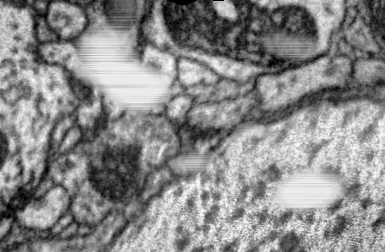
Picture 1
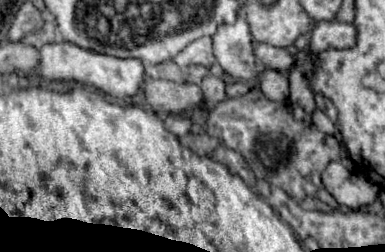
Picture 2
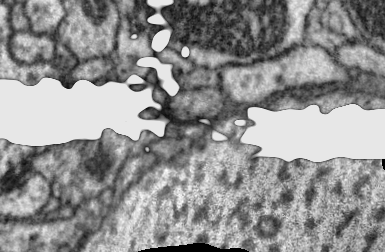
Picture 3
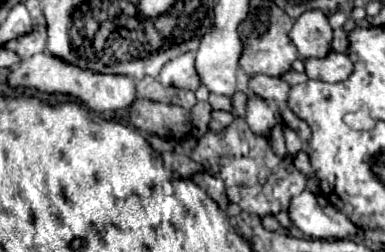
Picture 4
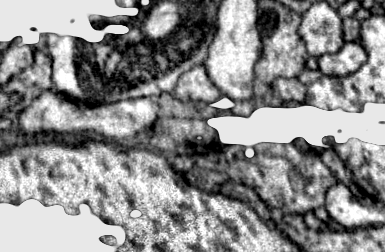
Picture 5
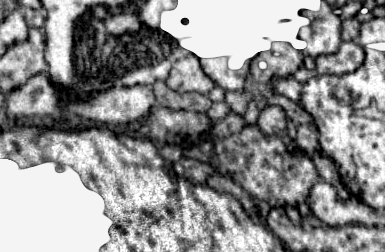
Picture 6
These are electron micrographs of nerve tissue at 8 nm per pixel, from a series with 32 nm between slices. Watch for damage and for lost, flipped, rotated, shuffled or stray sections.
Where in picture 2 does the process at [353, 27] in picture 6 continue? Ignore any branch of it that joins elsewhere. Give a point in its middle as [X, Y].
[347, 13]

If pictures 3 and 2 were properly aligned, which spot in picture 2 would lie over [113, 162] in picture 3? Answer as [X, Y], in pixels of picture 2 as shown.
[255, 156]

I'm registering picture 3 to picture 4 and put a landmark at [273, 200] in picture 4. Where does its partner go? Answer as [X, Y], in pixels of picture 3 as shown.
[67, 184]

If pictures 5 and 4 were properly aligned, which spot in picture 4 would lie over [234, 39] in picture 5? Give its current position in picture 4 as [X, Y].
[225, 35]

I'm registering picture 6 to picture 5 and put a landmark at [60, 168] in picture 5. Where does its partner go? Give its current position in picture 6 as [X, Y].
[49, 147]

